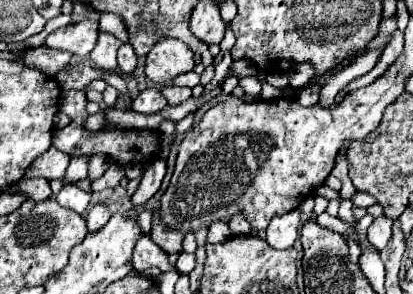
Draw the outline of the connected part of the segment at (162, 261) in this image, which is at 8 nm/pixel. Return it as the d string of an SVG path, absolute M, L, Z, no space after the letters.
M142 235L136 239L132 255L132 265L137 271L143 271L150 267L157 267L160 271L176 271L174 265L170 265L168 255L164 255L148 235Z

